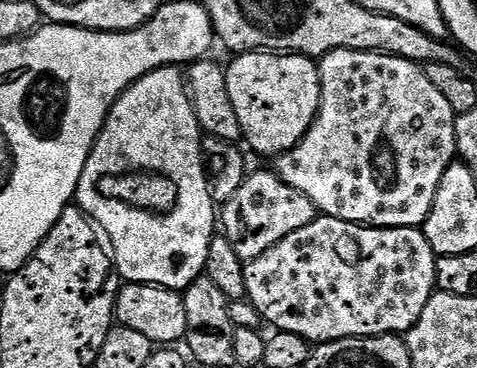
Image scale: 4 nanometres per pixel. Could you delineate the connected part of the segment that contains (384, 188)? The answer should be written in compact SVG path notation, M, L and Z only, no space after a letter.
M353 49L330 51L319 58L320 67L320 106L314 123L306 131L299 145L290 151L280 154L274 161L274 172L282 179L282 183L290 183L294 191L302 191L306 199L314 203L314 207L323 216L353 221L356 225L371 225L378 229L410 229L423 226L430 215L430 207L434 203L434 195L438 195L438 183L442 183L442 175L446 175L446 167L454 163L456 157L456 140L454 139L454 123L457 113L452 110L445 97L426 79L423 68L401 57L391 57L388 53L367 53Z

